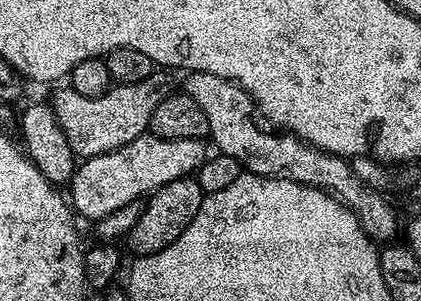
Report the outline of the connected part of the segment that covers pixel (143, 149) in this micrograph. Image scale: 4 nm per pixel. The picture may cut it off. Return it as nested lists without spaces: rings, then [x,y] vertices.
[[[146,134],[107,154],[82,159],[67,185],[71,207],[78,217],[86,216],[90,222],[102,220],[114,210],[127,206],[127,202],[148,197],[167,182],[192,177],[197,167],[205,161],[205,144],[204,139],[159,138]]]

